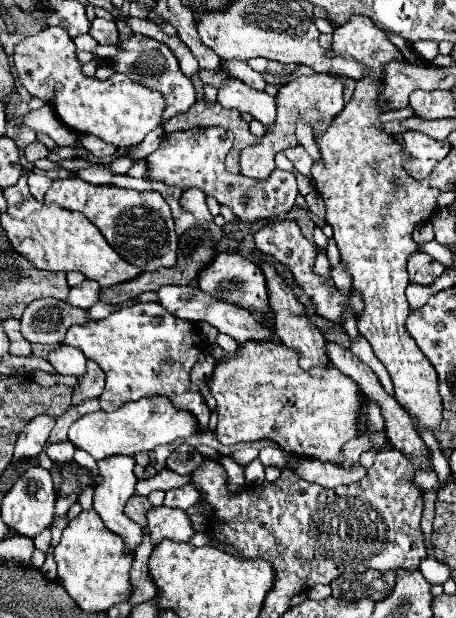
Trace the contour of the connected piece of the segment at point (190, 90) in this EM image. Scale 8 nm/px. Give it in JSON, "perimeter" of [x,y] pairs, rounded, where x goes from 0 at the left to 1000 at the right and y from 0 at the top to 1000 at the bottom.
{"perimeter":[[[296,57],[287,66],[279,70],[261,70],[261,76],[270,79],[257,92],[243,95],[243,105],[257,118],[274,118],[283,121],[287,128],[300,128],[300,134],[322,134],[327,141],[336,141],[340,147],[353,147],[362,154],[362,163],[366,163],[366,173],[362,173],[362,193],[388,186],[388,183],[406,183],[423,167],[428,167],[428,141],[419,134],[419,128],[410,128],[401,118],[397,118],[397,108],[393,108],[393,99],[388,92],[379,89],[379,83],[340,66],[340,63],[327,63],[327,60],[314,60],[314,57]]]}

